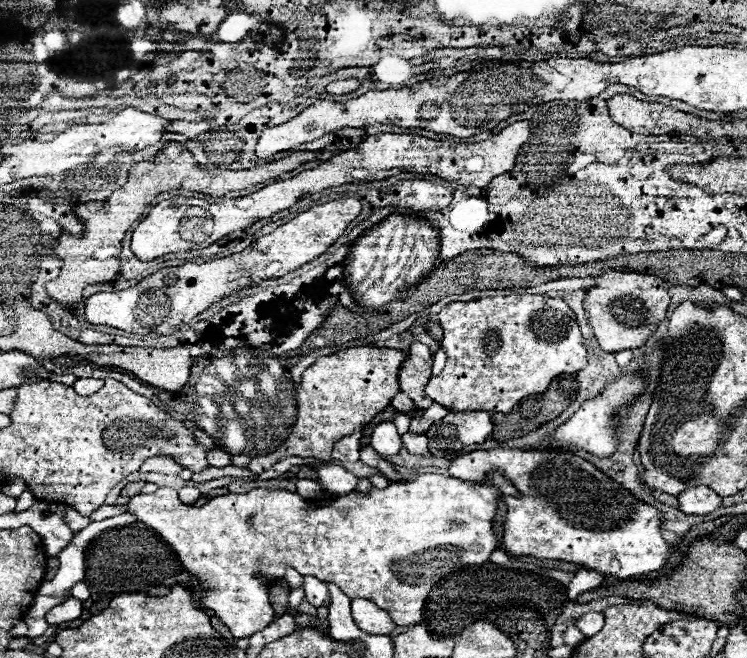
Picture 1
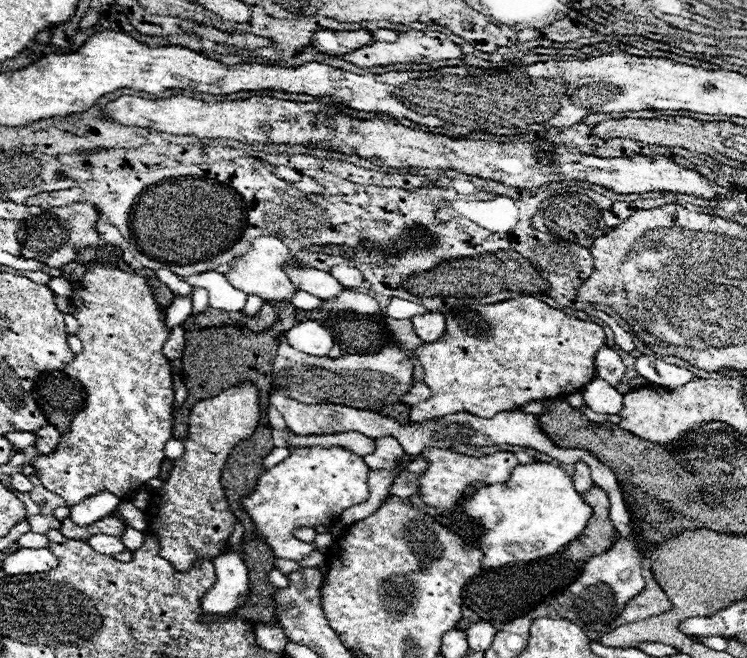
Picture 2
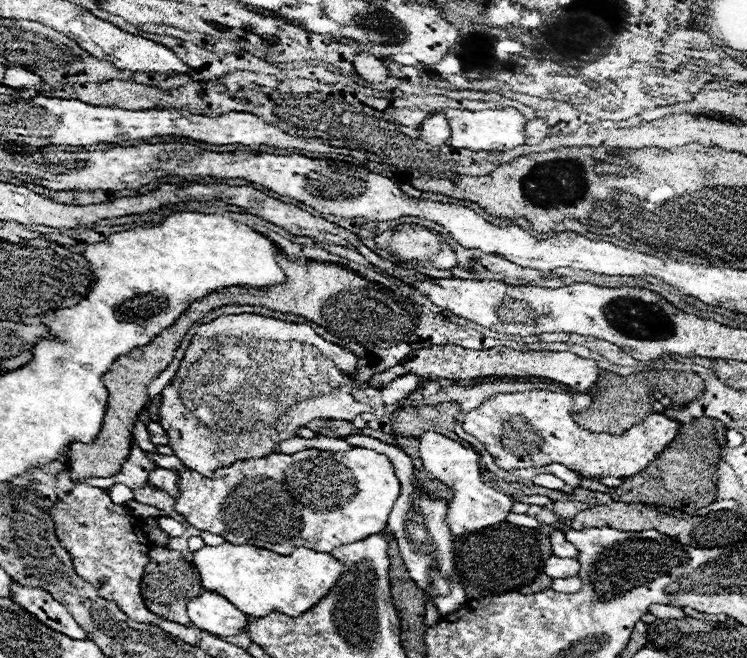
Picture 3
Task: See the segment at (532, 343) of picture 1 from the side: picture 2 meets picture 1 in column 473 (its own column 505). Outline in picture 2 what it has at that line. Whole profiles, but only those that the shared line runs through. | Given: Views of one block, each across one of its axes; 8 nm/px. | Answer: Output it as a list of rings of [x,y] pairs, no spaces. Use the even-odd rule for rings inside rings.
[[[534,296],[486,306],[454,306],[446,314],[446,328],[446,334],[438,342],[428,342],[414,350],[414,356],[424,368],[424,382],[432,390],[432,398],[428,398],[428,402],[420,402],[410,408],[410,422],[414,424],[438,420],[454,412],[494,416],[504,410],[522,408],[532,400],[548,400],[560,396],[566,398],[574,392],[580,392],[594,378],[594,356],[606,344],[604,330],[598,324],[570,318]]]

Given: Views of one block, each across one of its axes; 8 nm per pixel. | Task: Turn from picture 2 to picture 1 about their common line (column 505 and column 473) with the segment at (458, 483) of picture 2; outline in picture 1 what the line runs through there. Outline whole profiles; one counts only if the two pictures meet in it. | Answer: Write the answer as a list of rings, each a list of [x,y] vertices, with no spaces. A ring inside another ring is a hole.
[[[492,448],[462,454],[452,460],[450,476],[486,484],[492,474],[502,474],[514,484],[518,496],[502,496],[506,502],[506,520],[502,532],[502,550],[510,556],[534,556],[542,560],[564,560],[580,564],[604,576],[630,578],[660,570],[670,558],[670,546],[662,538],[662,512],[634,498],[632,492],[596,470],[594,464],[568,450],[524,450],[524,448]]]

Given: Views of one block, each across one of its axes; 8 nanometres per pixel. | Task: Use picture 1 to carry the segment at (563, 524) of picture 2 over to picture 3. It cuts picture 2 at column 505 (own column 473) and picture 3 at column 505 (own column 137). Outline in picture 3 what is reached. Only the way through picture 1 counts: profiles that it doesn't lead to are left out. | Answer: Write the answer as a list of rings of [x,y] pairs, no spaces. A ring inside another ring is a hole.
[[[426,432],[419,438],[419,454],[423,462],[423,468],[436,480],[452,492],[452,500],[448,506],[448,526],[452,536],[462,536],[466,532],[476,532],[486,526],[494,526],[506,520],[506,516],[512,510],[512,498],[506,494],[486,486],[480,478],[478,452],[474,452],[470,446],[462,446],[460,442],[454,442],[450,438],[436,432]]]

